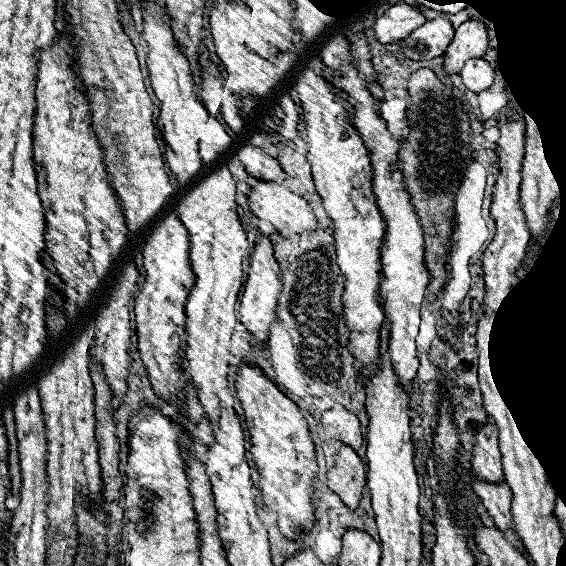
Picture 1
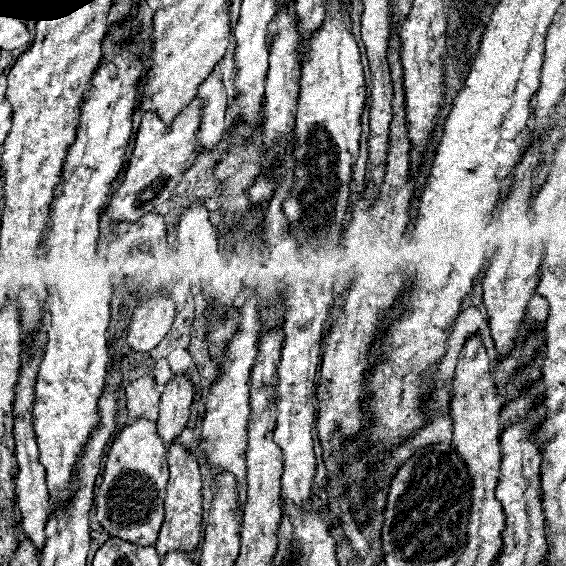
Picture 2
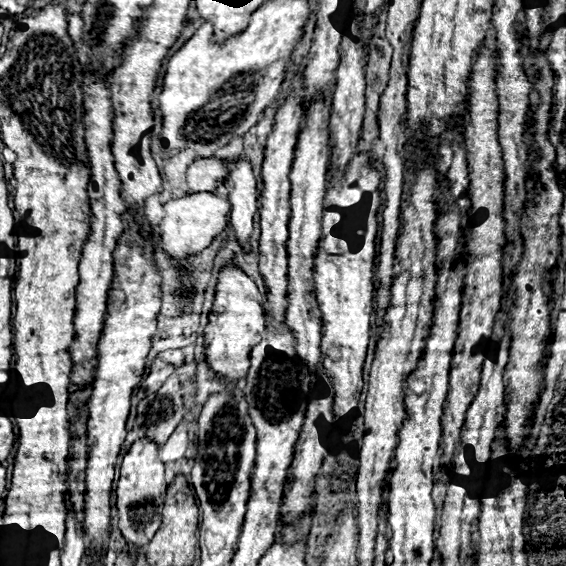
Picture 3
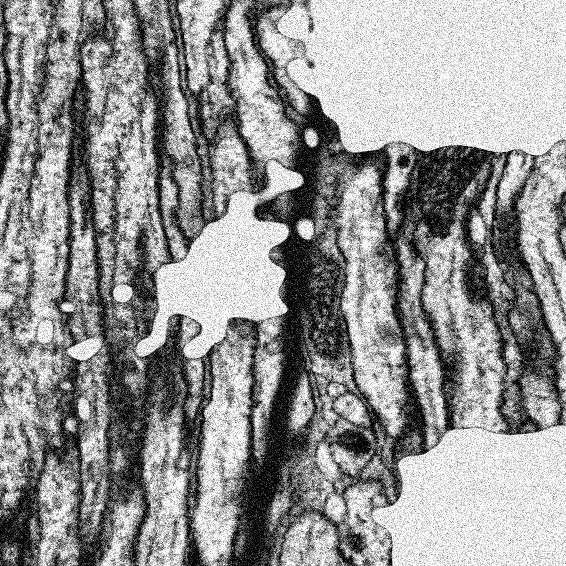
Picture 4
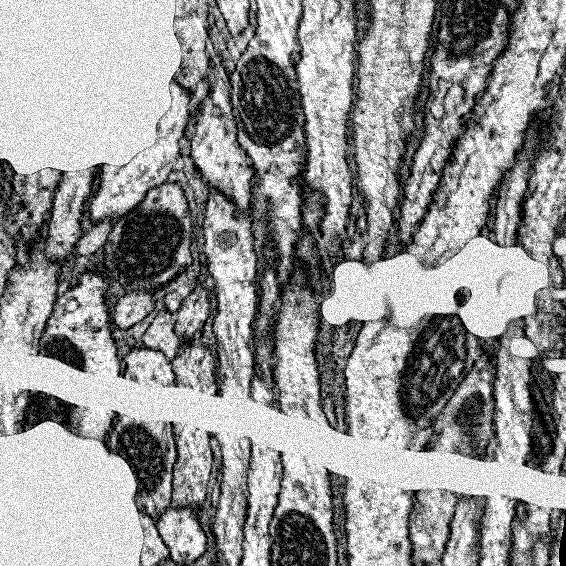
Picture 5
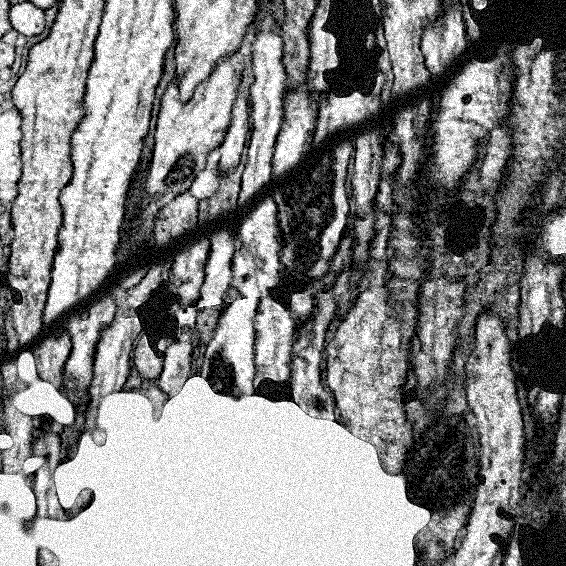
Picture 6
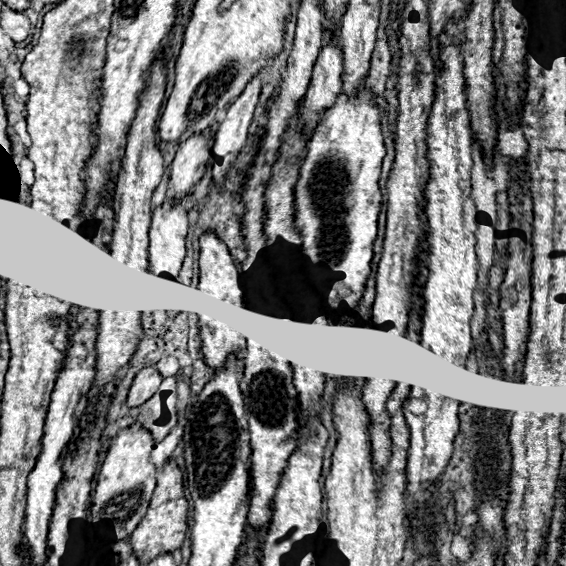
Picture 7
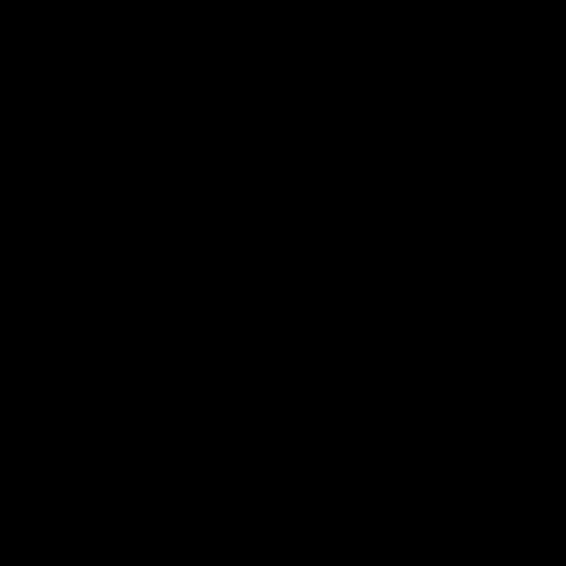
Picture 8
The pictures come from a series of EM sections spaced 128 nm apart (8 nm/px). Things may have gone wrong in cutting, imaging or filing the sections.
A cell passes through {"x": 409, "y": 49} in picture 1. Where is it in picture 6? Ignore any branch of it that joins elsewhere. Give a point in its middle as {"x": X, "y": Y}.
{"x": 25, "y": 19}

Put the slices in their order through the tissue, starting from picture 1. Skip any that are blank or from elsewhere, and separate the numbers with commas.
1, 4, 3, 7, 6, 2, 5

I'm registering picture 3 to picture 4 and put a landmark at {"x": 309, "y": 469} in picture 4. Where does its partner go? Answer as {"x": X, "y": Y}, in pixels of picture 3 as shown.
{"x": 188, "y": 448}

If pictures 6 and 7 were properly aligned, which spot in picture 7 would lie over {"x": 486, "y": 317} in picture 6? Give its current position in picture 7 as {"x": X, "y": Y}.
{"x": 491, "y": 355}

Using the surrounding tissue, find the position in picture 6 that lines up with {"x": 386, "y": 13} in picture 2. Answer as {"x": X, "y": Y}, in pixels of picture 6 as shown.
{"x": 406, "y": 4}

